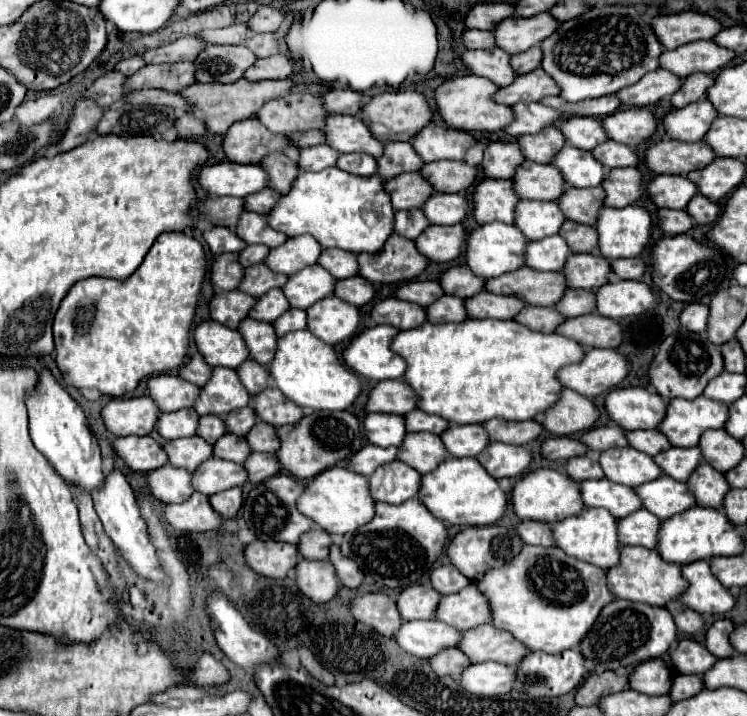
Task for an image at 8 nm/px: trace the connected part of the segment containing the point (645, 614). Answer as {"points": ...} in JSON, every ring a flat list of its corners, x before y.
{"points":[[613,600,609,602,609,606,601,610,601,614,597,616,597,622,591,626,589,634,585,634,585,638,581,640,579,650,585,658,587,672,597,674,605,670,617,670,619,666,635,666,649,658,661,658,671,648,675,638,677,638,677,626,665,608,649,606,643,602,631,602,631,600]]}

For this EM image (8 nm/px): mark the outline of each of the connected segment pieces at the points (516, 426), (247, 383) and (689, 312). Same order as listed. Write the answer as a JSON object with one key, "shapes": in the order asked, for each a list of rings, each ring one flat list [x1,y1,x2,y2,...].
{"shapes":[[[493,418,489,422,481,424,491,442,503,442,503,444,527,444,535,440,541,434,541,424,535,420,525,420,525,422,509,422,503,418]],[[245,360,237,370,237,376,241,380,241,384,247,388,247,392,251,396,259,394,263,388,269,386,269,374,267,374,267,368,257,364,255,360]],[[687,304,679,314,681,326,685,326,691,332,703,332,707,328,707,318,709,318,709,306,705,304]]]}

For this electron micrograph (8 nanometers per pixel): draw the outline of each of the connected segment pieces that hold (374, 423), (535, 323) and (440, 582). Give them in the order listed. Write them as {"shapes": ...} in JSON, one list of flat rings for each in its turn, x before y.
{"shapes":[[[367,414,363,420,365,438,381,448,399,446,407,434,405,422,397,414]],[[525,306,525,310,521,310,517,314,517,318,513,318,515,322,521,322,523,326,529,326,529,330,537,330,537,332,555,332,555,328,565,320,555,308,539,308,539,306]],[[453,564,447,566,439,566,429,574,431,586,439,592,439,594,455,594,459,590,463,590,471,580,465,578]]]}

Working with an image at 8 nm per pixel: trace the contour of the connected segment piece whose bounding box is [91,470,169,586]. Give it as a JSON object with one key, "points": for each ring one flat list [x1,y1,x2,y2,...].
{"points":[[111,470,107,474,107,478,105,478,105,484,99,490,95,490,91,496,93,496,93,502,95,502,95,510,97,510,97,514,99,514,101,522,103,522,103,528,105,528,107,536,113,540,115,548,121,552,123,560,129,562,129,566,139,576,143,576,147,580,153,580,153,582,157,582,161,586,169,586,169,578,163,574,161,564,157,562,155,546,149,540,145,520,141,518,139,506,137,506,135,496,133,496,133,490,127,484,125,476,119,470]]}

